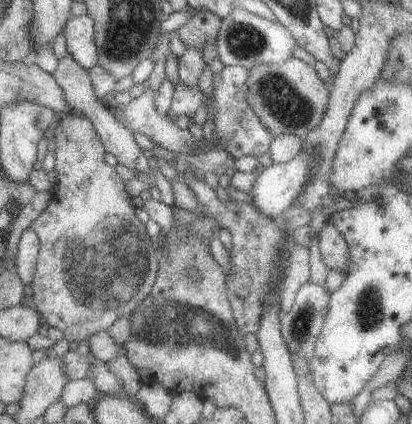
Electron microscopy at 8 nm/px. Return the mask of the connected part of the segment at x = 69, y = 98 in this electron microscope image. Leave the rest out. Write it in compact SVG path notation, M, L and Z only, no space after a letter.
M65 54L63 57L60 57L58 60L57 60L57 67L56 69L50 73L51 74L51 77L53 77L53 79L55 80L55 83L57 84L57 87L59 87L59 89L61 89L62 91L62 94L63 94L63 99L64 99L64 102L66 103L67 106L69 106L71 108L71 111L75 112L75 113L78 113L79 115L81 116L85 116L87 119L89 119L89 121L91 121L91 123L93 124L93 127L95 128L95 131L96 131L96 134L98 135L98 138L101 140L101 143L102 143L102 146L104 147L104 151L107 152L107 153L111 153L111 155L113 155L113 157L115 157L116 159L116 163L120 163L121 165L123 165L123 167L126 167L127 169L134 169L135 170L135 178L138 179L139 181L144 181L145 183L149 183L149 185L154 185L154 174L152 172L152 168L151 170L150 169L147 169L146 171L143 170L142 172L139 172L137 171L135 168L134 168L134 164L135 164L135 159L137 159L137 157L139 157L139 153L141 152L149 152L149 151L145 151L143 149L141 149L139 147L139 145L135 142L135 139L133 137L133 133L131 133L131 131L129 131L127 128L123 127L123 125L121 125L121 123L117 122L116 119L114 118L114 115L113 115L113 111L111 109L108 109L106 106L104 106L100 100L98 100L94 95L93 95L93 90L92 90L92 87L91 87L91 82L90 82L90 79L89 79L89 76L88 76L88 73L87 71L85 71L78 63L75 63L75 61L73 61L73 58L69 55L69 54Z

